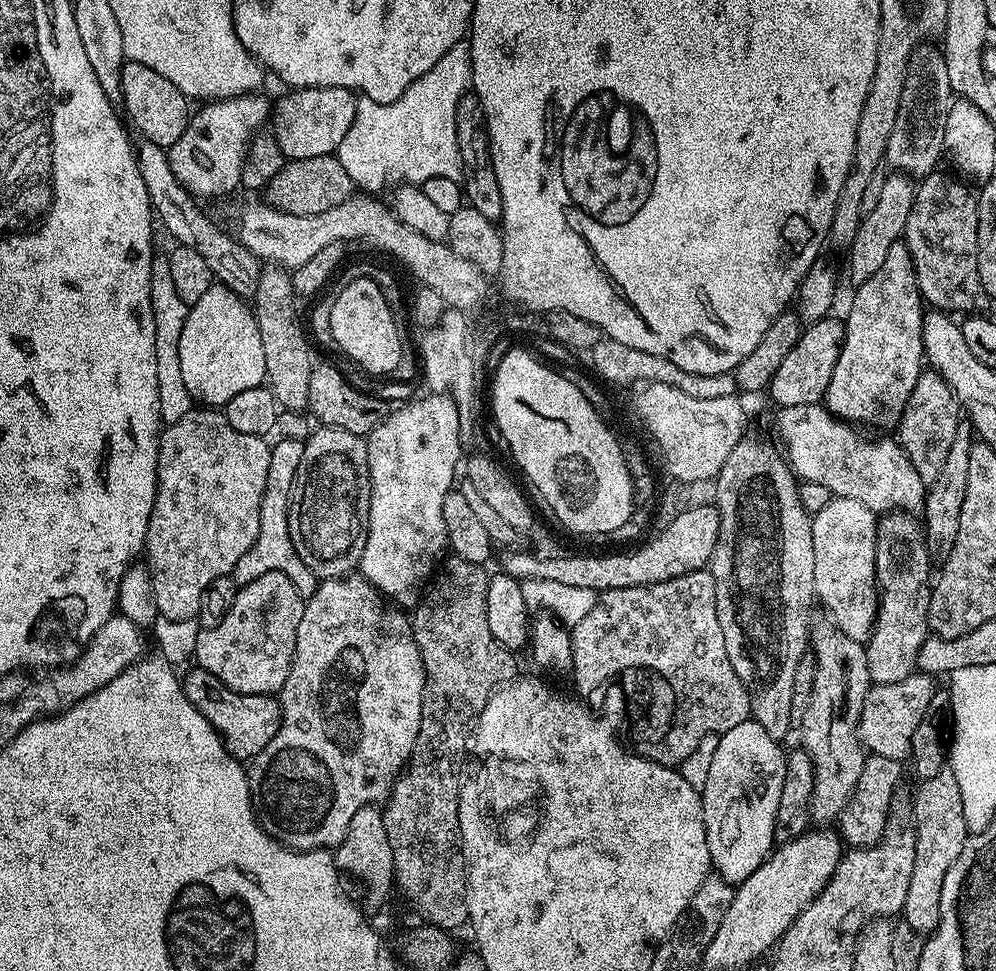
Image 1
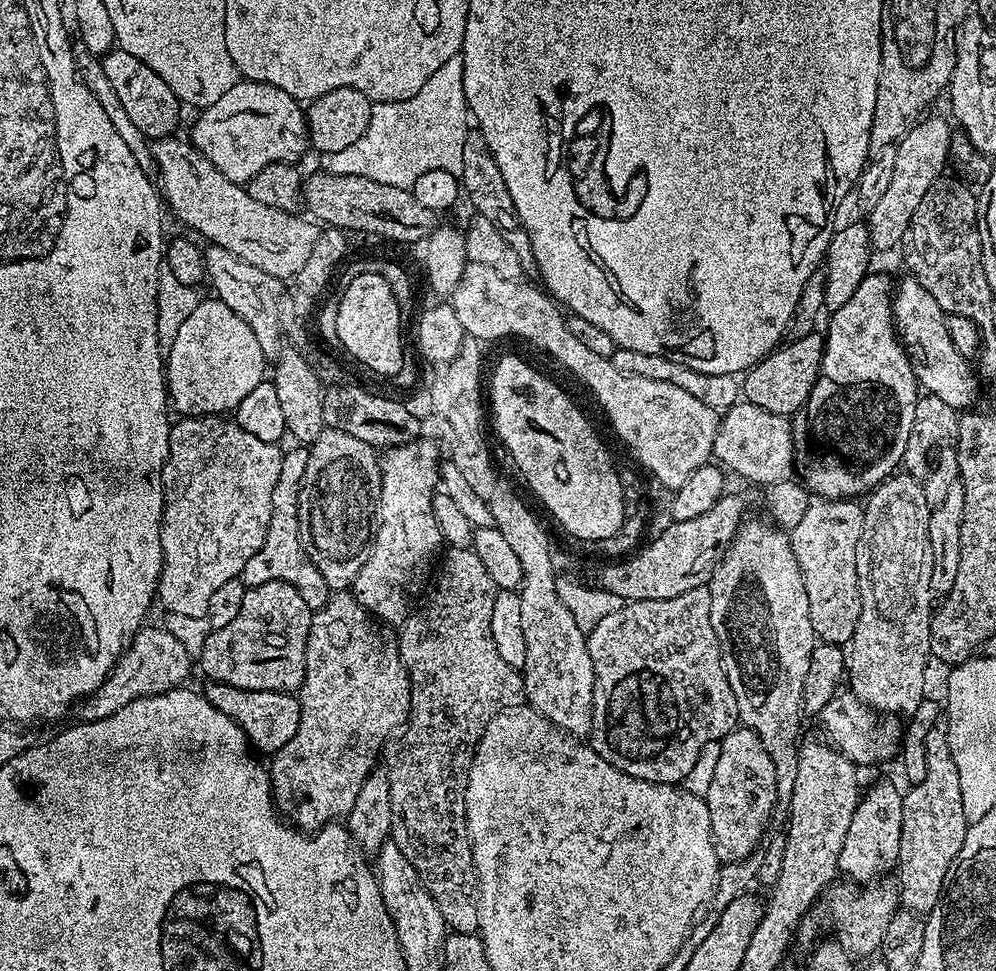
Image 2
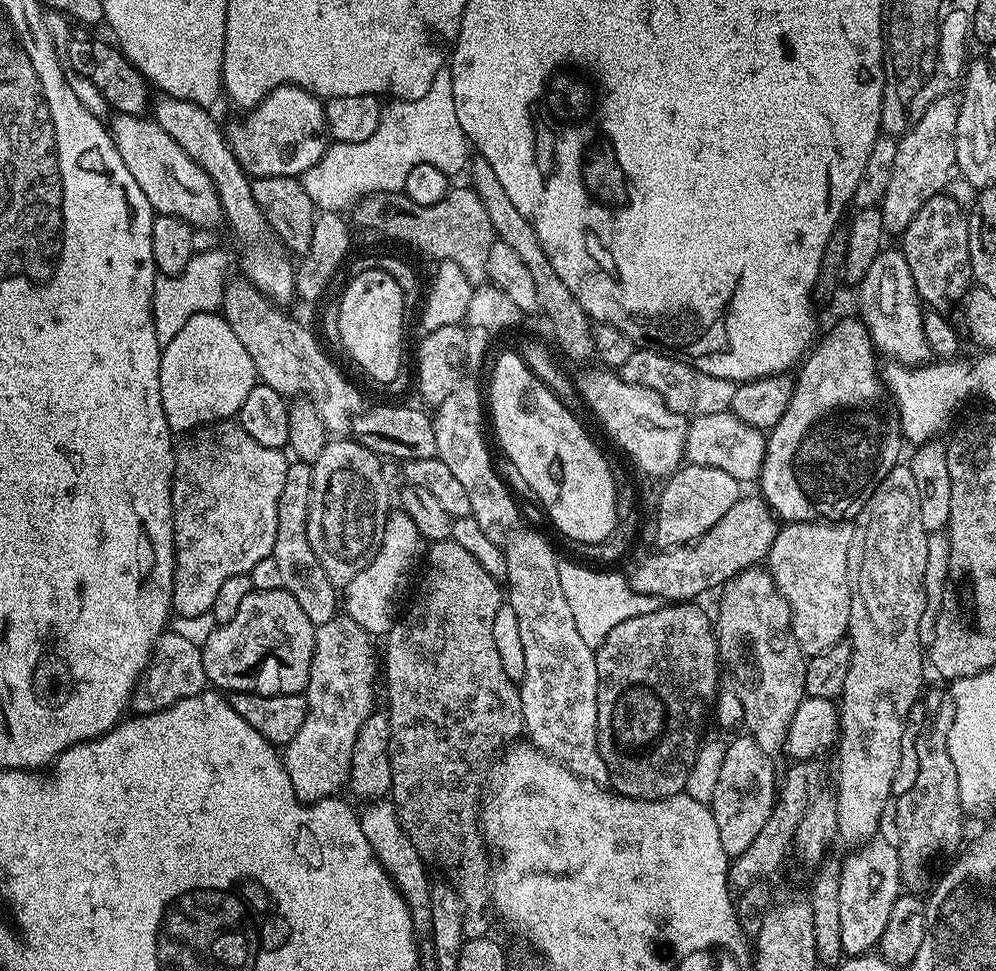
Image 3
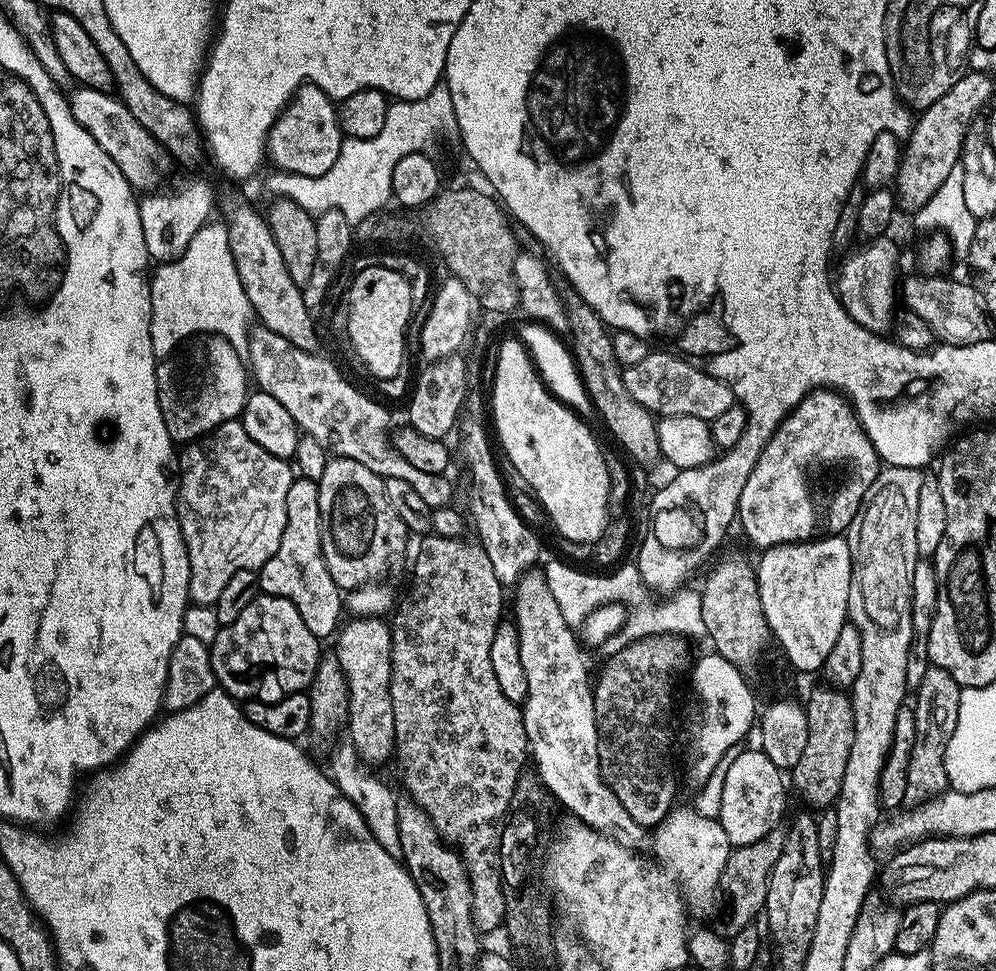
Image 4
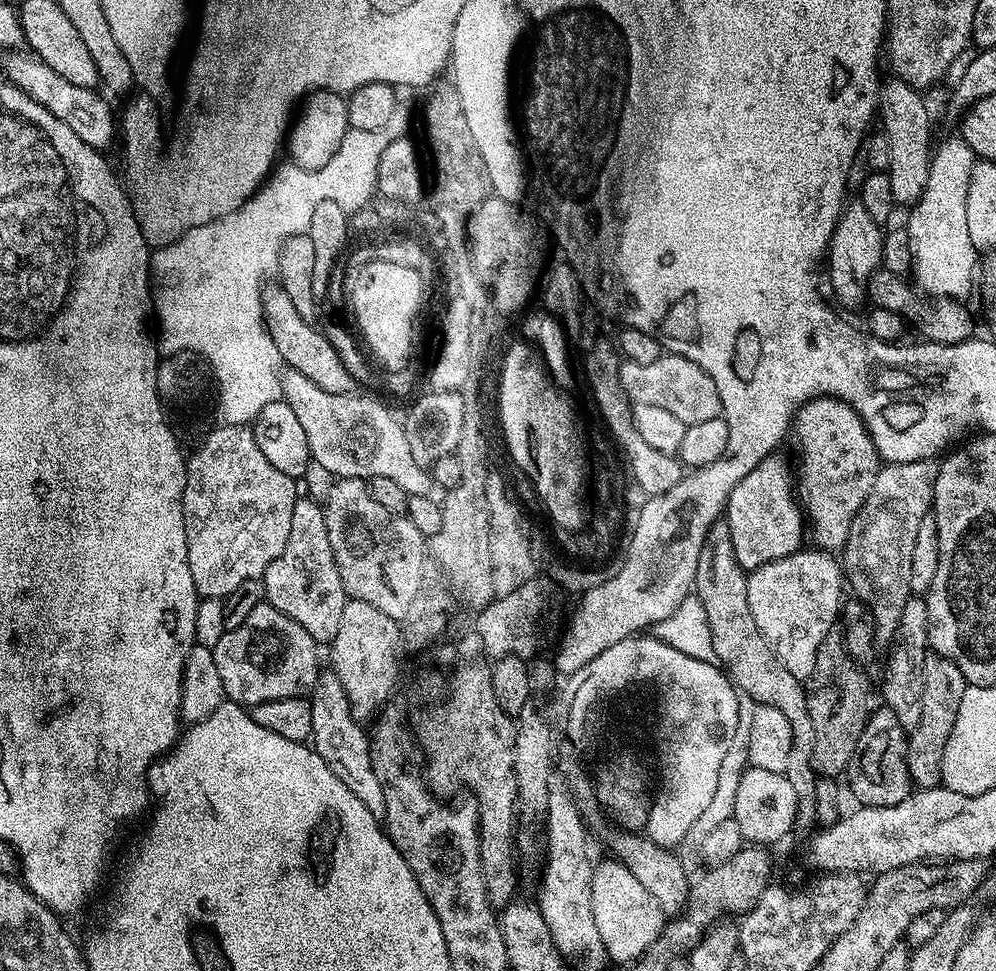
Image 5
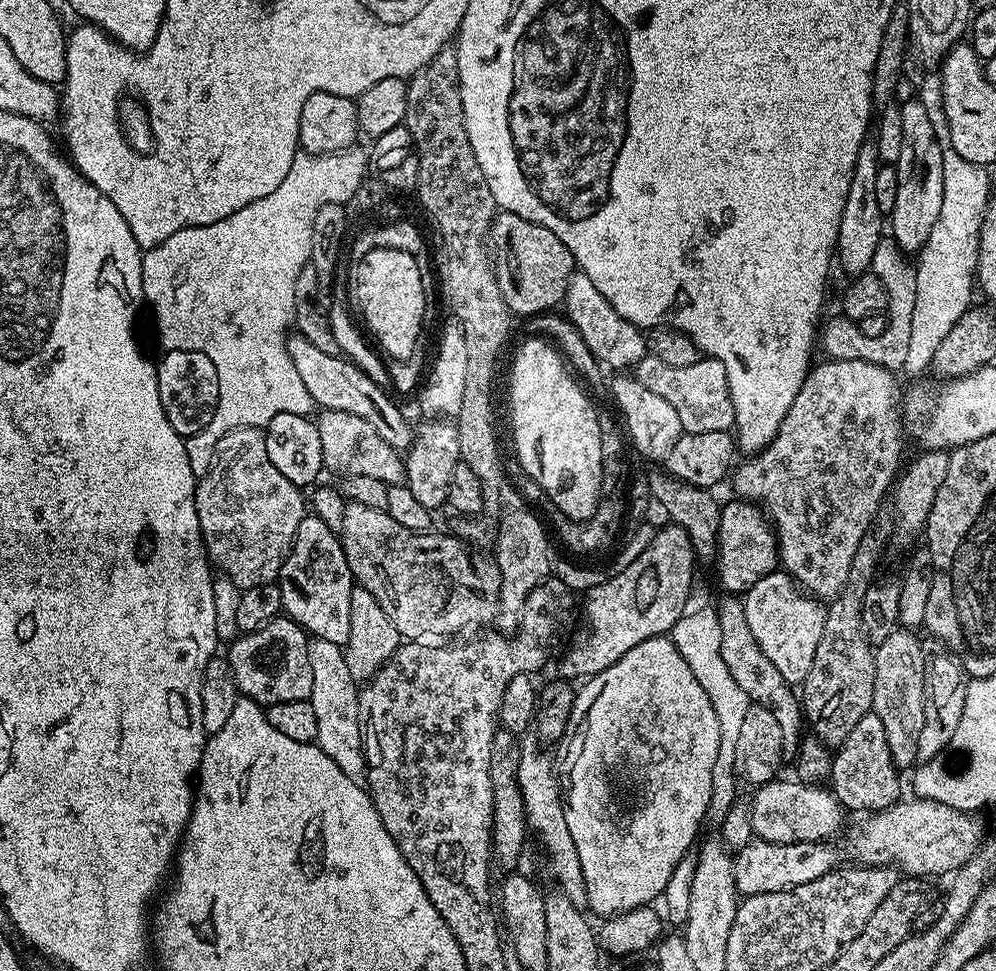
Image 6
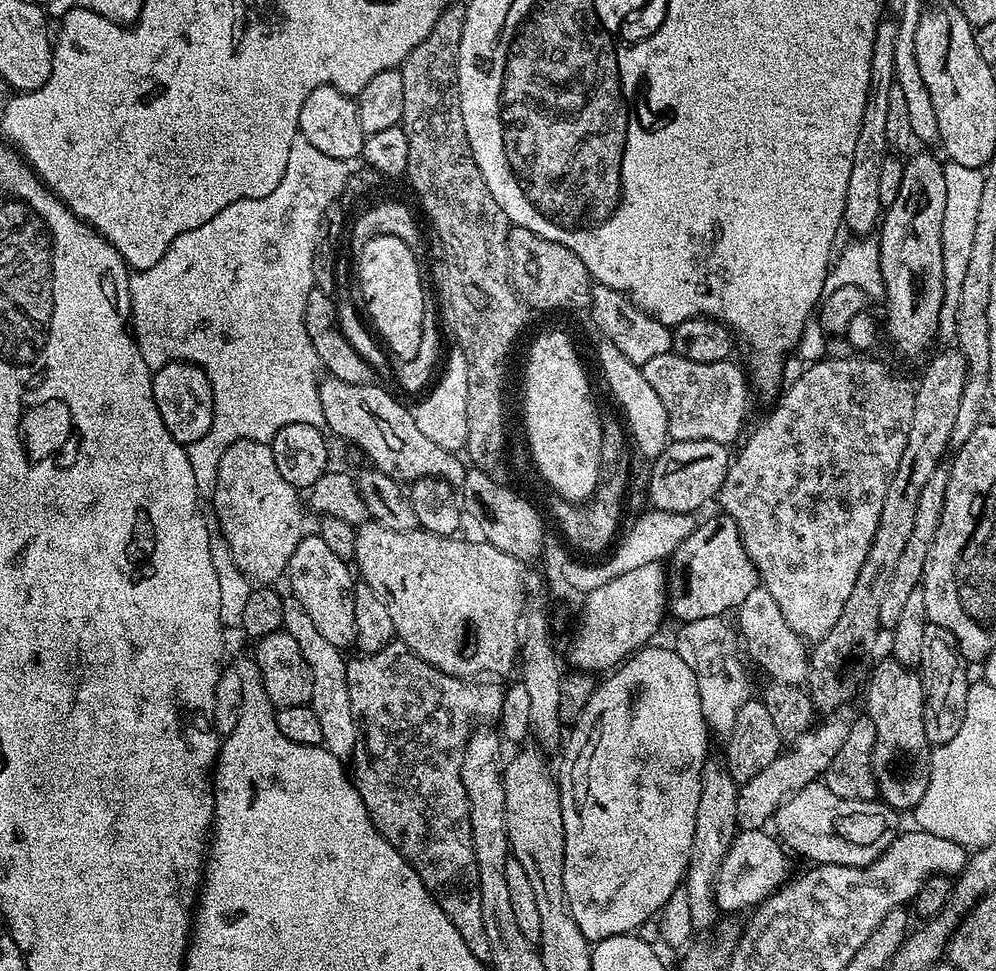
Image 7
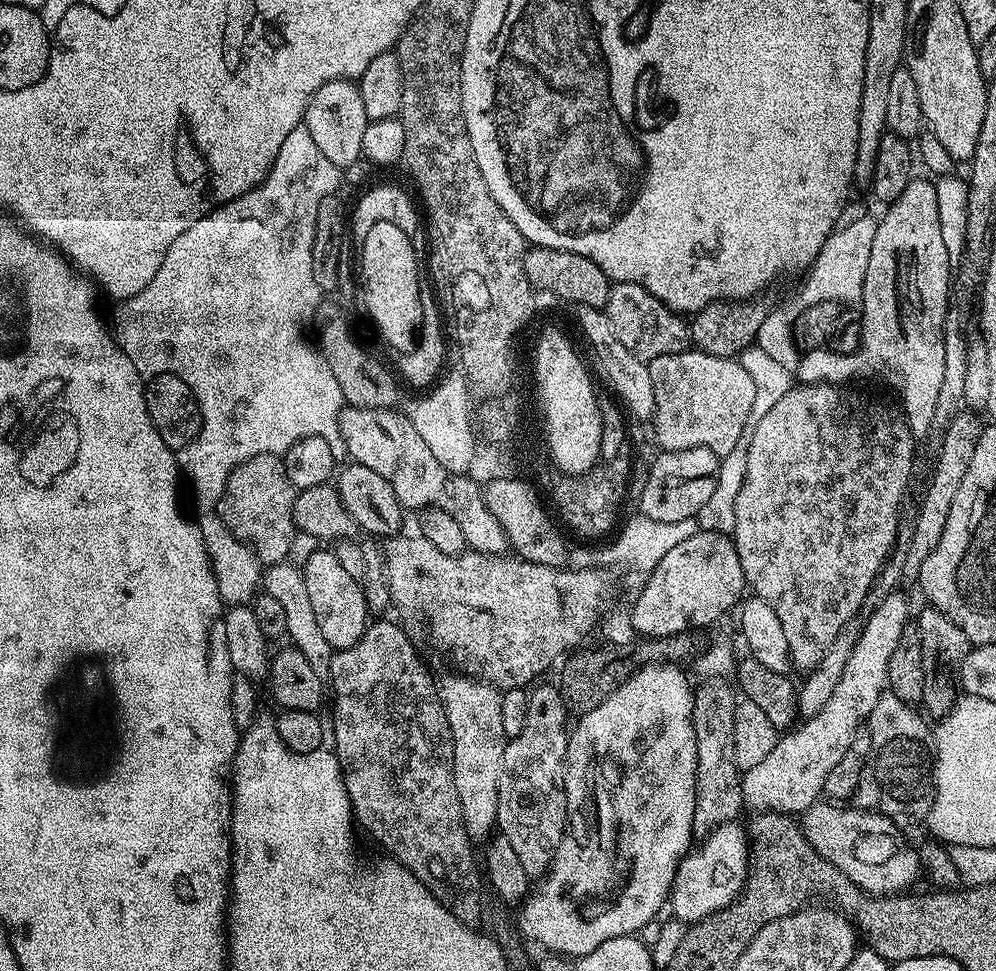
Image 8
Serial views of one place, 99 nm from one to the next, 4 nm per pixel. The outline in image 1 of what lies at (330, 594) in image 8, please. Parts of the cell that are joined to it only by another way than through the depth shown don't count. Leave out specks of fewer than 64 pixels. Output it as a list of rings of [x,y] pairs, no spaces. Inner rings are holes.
[[[280,440],[271,445],[270,468],[266,474],[266,488],[262,490],[262,506],[258,510],[258,538],[254,538],[254,544],[250,546],[231,572],[231,577],[237,585],[243,586],[254,582],[254,578],[262,578],[262,574],[281,572],[294,582],[294,590],[302,597],[310,597],[314,594],[318,577],[315,572],[298,558],[298,550],[294,550],[294,542],[290,538],[290,522],[288,521],[288,502],[292,491],[292,484],[296,481],[298,462],[302,462],[302,450],[304,440]]]

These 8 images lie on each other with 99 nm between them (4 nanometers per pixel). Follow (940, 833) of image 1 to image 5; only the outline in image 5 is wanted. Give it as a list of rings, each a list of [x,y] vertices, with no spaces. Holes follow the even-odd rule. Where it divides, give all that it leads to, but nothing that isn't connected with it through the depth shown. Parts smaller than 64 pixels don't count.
[[[935,654],[926,658],[922,666],[922,718],[918,718],[918,726],[911,729],[908,736],[908,769],[917,789],[935,788],[941,783],[942,754],[946,750],[950,730],[954,730],[962,694],[969,687],[962,670],[958,670],[958,666],[950,662],[950,658]]]

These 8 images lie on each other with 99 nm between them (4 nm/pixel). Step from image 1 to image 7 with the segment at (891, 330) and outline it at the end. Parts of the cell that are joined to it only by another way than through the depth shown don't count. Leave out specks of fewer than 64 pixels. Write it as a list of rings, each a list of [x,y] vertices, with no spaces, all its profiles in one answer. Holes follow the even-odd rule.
[[[721,515],[716,518],[711,518],[709,521],[699,521],[696,529],[686,537],[684,541],[676,548],[676,551],[670,557],[670,567],[667,569],[666,575],[668,578],[668,608],[680,620],[708,620],[711,616],[720,616],[723,612],[739,609],[742,602],[746,602],[747,596],[750,594],[750,590],[754,590],[760,584],[760,575],[756,572],[754,562],[750,562],[750,554],[746,554],[744,549],[744,543],[740,537],[740,531],[738,526],[734,522],[734,518],[730,518],[726,515]]]

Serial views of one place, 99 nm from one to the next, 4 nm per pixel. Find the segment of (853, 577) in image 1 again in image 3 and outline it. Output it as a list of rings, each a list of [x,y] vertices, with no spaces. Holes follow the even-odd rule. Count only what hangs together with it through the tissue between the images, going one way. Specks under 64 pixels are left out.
[[[848,522],[785,523],[767,554],[767,571],[771,572],[772,581],[790,606],[792,633],[805,657],[822,654],[845,639],[852,601],[852,580],[848,570],[851,541],[852,524]]]

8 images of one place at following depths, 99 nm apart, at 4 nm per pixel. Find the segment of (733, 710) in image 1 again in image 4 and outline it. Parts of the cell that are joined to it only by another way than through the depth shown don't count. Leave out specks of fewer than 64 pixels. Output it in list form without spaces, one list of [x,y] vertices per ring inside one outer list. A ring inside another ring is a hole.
[[[643,636],[641,640],[634,640],[625,643],[625,648],[621,652],[616,652],[608,660],[608,665],[600,672],[600,677],[595,677],[594,691],[592,701],[594,702],[594,710],[596,711],[596,729],[598,730],[598,762],[600,763],[600,773],[606,783],[608,789],[612,791],[618,798],[618,802],[622,802],[623,809],[626,814],[630,814],[630,818],[634,818],[634,822],[638,822],[646,830],[655,829],[657,824],[661,824],[672,811],[676,796],[676,772],[672,769],[672,740],[668,737],[668,732],[664,727],[668,724],[668,715],[672,712],[672,680],[671,676],[676,676],[679,672],[687,673],[690,668],[690,659],[688,660],[688,644],[689,641],[682,636]]]

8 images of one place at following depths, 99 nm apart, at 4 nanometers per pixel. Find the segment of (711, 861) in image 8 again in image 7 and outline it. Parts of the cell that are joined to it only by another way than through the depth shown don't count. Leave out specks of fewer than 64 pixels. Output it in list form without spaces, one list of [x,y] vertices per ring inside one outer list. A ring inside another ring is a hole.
[[[764,828],[754,830],[737,831],[736,837],[732,839],[732,844],[726,850],[726,856],[722,858],[722,866],[716,875],[716,907],[724,914],[740,914],[743,908],[747,910],[755,909],[763,900],[768,899],[777,888],[781,887],[789,879],[788,856],[783,844],[771,831]]]

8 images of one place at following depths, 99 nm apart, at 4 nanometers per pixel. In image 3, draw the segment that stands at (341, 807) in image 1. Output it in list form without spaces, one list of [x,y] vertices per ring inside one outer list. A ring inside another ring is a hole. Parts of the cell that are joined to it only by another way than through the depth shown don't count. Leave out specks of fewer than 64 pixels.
[[[338,614],[330,622],[319,625],[314,642],[314,658],[310,662],[310,678],[306,695],[308,713],[306,722],[289,744],[283,745],[282,759],[286,774],[290,774],[290,782],[294,786],[294,794],[305,802],[326,800],[337,795],[340,787],[348,784],[348,771],[352,761],[354,742],[358,738],[358,730],[362,730],[362,722],[372,715],[376,700],[376,684],[378,688],[378,652],[372,649],[373,637],[369,636],[358,622],[346,615]]]

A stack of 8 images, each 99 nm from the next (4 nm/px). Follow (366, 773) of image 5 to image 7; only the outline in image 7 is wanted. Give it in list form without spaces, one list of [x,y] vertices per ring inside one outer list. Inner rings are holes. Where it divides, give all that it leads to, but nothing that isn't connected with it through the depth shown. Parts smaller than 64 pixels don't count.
[[[291,594],[284,596],[284,626],[283,631],[298,642],[298,650],[302,650],[302,658],[306,658],[306,666],[310,666],[310,674],[314,678],[314,694],[312,695],[312,709],[318,714],[318,722],[322,726],[322,747],[330,754],[341,758],[351,757],[356,749],[358,725],[354,710],[350,710],[350,686],[346,686],[346,670],[348,660],[345,653],[334,642],[326,642],[321,632],[314,626],[310,614],[302,610],[302,602]]]

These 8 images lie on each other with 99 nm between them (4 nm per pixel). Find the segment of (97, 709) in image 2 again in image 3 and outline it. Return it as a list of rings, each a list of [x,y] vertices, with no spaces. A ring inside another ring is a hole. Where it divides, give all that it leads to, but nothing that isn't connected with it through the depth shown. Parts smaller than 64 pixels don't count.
[[[165,631],[156,641],[152,659],[148,661],[143,676],[136,681],[136,689],[132,691],[130,701],[131,711],[141,716],[149,716],[151,712],[168,708],[182,698],[194,698],[199,692],[205,691],[209,683],[206,678],[206,666],[202,666],[200,649],[201,645],[189,642],[176,632]]]

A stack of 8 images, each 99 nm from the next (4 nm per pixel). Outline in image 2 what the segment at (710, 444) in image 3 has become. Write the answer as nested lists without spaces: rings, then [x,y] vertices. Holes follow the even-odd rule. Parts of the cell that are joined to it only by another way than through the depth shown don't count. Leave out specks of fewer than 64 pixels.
[[[737,402],[720,416],[720,429],[714,438],[713,457],[729,473],[737,472],[752,484],[771,486],[785,479],[794,468],[794,424],[789,417],[770,414],[747,402]]]

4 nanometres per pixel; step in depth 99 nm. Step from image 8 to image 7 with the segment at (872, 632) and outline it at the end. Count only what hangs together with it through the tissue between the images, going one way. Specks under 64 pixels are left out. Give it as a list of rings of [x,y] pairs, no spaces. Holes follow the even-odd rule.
[[[832,714],[827,717],[825,724],[817,723],[811,730],[804,732],[796,740],[791,741],[792,748],[781,751],[774,758],[770,766],[759,771],[750,778],[749,781],[741,783],[736,789],[736,827],[740,830],[754,830],[755,828],[764,828],[765,825],[775,817],[776,811],[784,805],[788,797],[794,795],[798,790],[802,790],[807,784],[815,784],[823,777],[824,772],[830,766],[830,762],[834,762],[834,754],[838,754],[838,749],[842,747],[842,742],[846,742],[846,734],[848,733],[849,721],[843,720],[843,715]]]

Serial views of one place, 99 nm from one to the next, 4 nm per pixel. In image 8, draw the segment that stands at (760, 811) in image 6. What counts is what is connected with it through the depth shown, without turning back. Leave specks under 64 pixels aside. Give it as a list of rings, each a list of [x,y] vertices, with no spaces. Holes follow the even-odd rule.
[[[817,802],[803,813],[802,827],[804,837],[808,839],[810,846],[814,846],[814,850],[818,850],[818,854],[822,854],[826,862],[830,862],[842,874],[846,874],[846,878],[850,878],[850,882],[857,884],[861,890],[877,898],[903,893],[911,889],[908,887],[916,879],[921,879],[922,865],[917,849],[911,848],[904,841],[904,836],[900,833],[903,832],[901,825],[882,814],[867,812],[866,809],[855,806],[841,806],[836,802]]]

